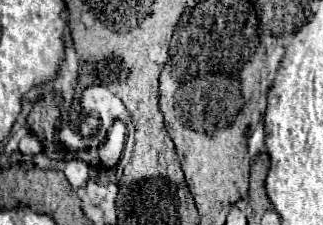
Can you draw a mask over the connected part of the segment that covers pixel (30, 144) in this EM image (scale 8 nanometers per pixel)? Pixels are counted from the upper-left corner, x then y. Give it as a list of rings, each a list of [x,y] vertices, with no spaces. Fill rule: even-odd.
[[[28,131],[28,133],[20,139],[20,151],[22,151],[24,155],[36,155],[36,153],[42,151],[42,143],[40,143],[40,139],[38,139],[34,133]]]

